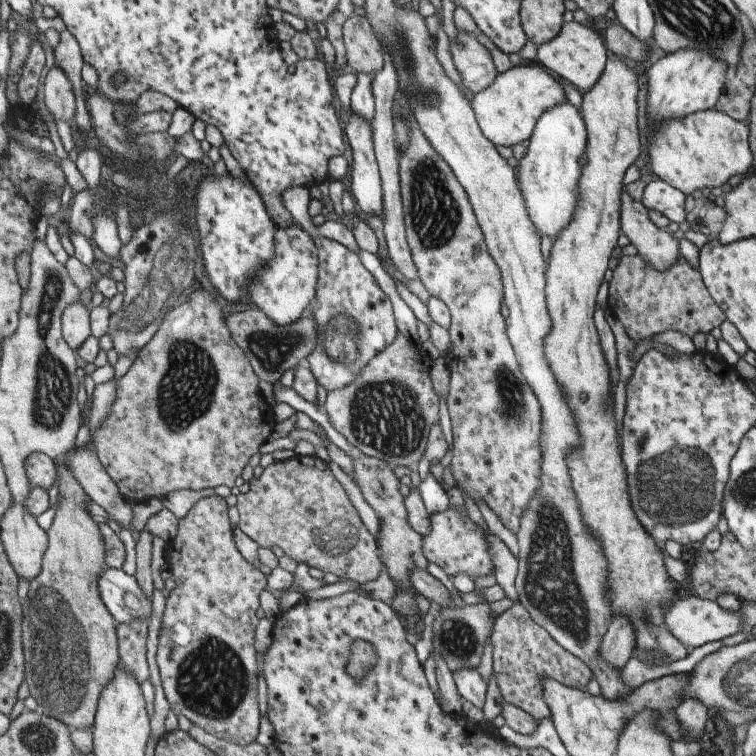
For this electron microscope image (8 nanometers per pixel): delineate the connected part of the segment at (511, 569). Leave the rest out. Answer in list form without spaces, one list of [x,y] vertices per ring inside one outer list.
[[[489,533],[486,536],[486,542],[488,542],[488,552],[490,552],[492,564],[494,564],[492,575],[496,579],[497,585],[503,588],[508,599],[518,601],[518,593],[515,588],[518,558],[508,550],[506,544],[498,536]]]

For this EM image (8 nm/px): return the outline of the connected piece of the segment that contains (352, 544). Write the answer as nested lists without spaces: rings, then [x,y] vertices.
[[[296,455],[285,462],[274,462],[269,465],[237,496],[237,508],[238,528],[246,536],[255,540],[262,548],[285,553],[298,564],[332,572],[342,579],[350,579],[360,585],[376,580],[382,572],[383,563],[377,553],[374,538],[370,536],[342,483],[332,474],[329,465],[316,456]]]

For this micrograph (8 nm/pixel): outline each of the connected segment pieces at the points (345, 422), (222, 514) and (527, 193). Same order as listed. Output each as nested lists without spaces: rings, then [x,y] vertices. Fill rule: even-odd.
[[[398,331],[394,342],[374,356],[354,382],[329,391],[324,408],[330,424],[363,454],[392,466],[416,467],[425,455],[430,428],[440,422],[440,398],[432,386],[430,362],[422,343]]]
[[[209,493],[208,496],[195,502],[195,505],[190,509],[186,518],[178,519],[178,534],[170,542],[166,543],[165,556],[166,565],[173,574],[172,579],[176,582],[176,588],[170,591],[168,599],[165,600],[165,611],[159,630],[156,662],[165,696],[170,704],[170,708],[172,708],[172,711],[176,715],[184,714],[192,724],[196,724],[198,728],[202,728],[202,730],[205,730],[208,734],[212,734],[212,736],[216,736],[216,738],[228,740],[228,742],[234,744],[247,745],[256,740],[261,720],[258,708],[258,668],[256,667],[257,652],[254,646],[254,636],[259,622],[256,611],[260,608],[260,593],[266,589],[267,581],[266,576],[260,570],[256,570],[250,562],[246,562],[246,559],[240,554],[234,542],[233,529],[225,497],[213,493]]]
[[[569,101],[546,110],[529,138],[527,152],[514,168],[518,190],[540,238],[547,236],[552,241],[556,240],[574,218],[574,210],[578,210],[578,180],[583,169],[579,160],[586,153],[588,142],[587,128],[580,115]]]

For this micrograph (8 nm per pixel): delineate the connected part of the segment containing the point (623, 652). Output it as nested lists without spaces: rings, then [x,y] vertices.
[[[613,614],[608,632],[598,648],[600,656],[616,670],[622,670],[634,656],[636,636],[632,622],[624,614]]]

